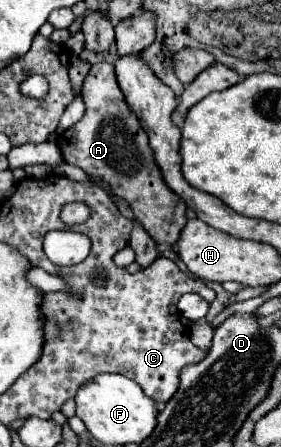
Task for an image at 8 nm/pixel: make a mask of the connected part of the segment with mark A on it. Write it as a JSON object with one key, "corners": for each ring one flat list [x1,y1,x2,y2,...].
{"corners":[[102,61,92,65,82,85,82,99,84,117,58,137,62,159,106,183,110,187,110,197,114,201,126,201,134,219,156,243,174,245,188,221,186,203,166,185,162,171,158,171,154,151,148,145,148,135,142,129,140,119,126,105,112,63]]}

